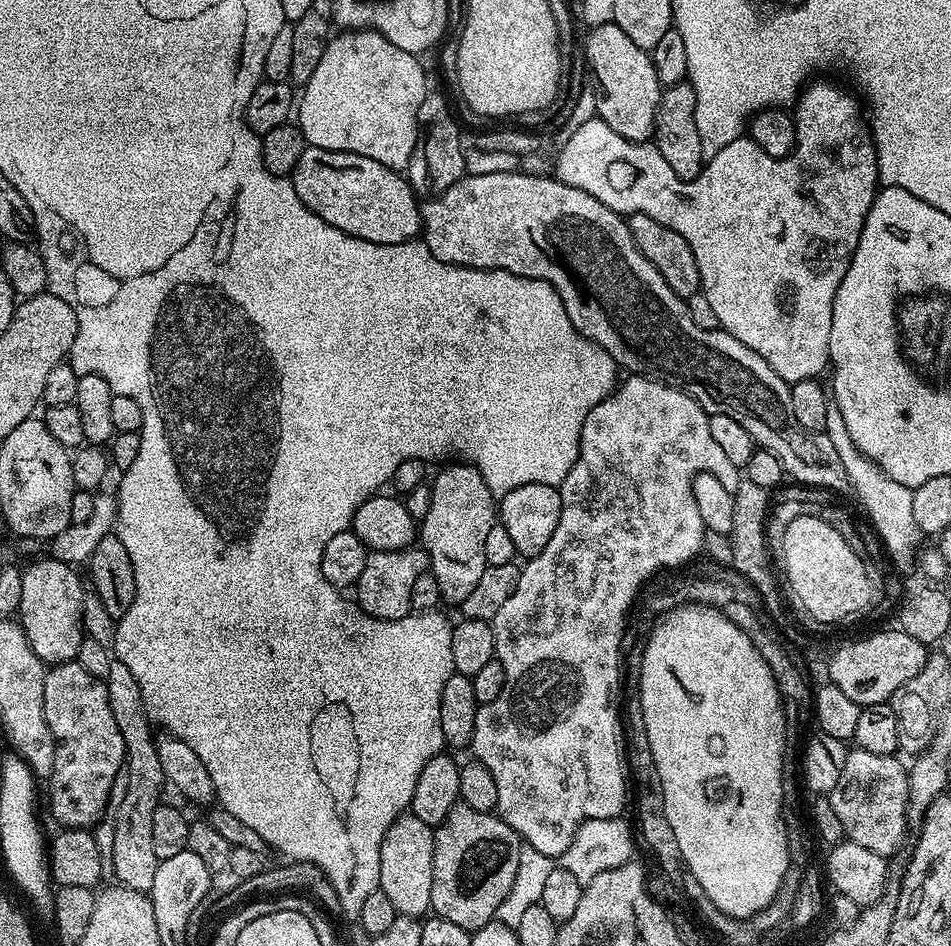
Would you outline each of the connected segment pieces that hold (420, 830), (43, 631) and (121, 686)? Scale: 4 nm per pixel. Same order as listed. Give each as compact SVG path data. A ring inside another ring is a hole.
M401 814L386 830L380 851L379 891L394 902L401 916L423 917L432 907L430 886L434 882L434 842L436 833L433 825L422 822L422 818Z
M51 558L37 559L37 564L32 564L23 569L22 596L18 611L18 623L24 629L26 638L38 654L38 658L45 665L66 664L75 661L78 654L78 646L86 639L84 632L84 588L80 585L80 576L71 564Z
M113 658L110 662L110 674L106 678L106 683L110 698L110 710L114 713L118 734L122 734L124 739L124 759L129 772L126 794L123 795L120 804L115 805L114 812L116 814L111 817L114 826L114 852L110 861L110 872L120 879L117 881L123 887L148 894L152 891L154 874L161 862L154 854L154 845L152 845L152 820L154 819L154 810L162 802L163 796L160 795L163 794L164 788L166 789L166 781L162 774L162 762L158 762L157 737L152 736L154 724L148 715L148 707L142 698L142 690L138 687L138 678L134 678L134 674L130 674L126 662Z

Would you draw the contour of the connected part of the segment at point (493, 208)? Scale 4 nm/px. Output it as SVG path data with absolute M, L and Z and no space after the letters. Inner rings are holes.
M524 170L503 172L502 174L478 174L477 176L465 174L458 182L454 182L454 186L450 186L450 190L446 190L440 196L425 199L421 203L420 226L423 243L427 244L430 254L434 254L434 258L438 258L443 264L457 264L463 268L497 268L498 270L506 270L515 276L525 276L546 282L556 291L558 298L562 298L562 306L566 306L566 314L570 318L574 330L578 330L586 338L590 338L595 344L602 346L602 350L606 350L606 354L610 354L610 358L614 358L614 362L621 369L629 368L627 370L629 373L637 376L649 376L651 380L660 380L672 388L677 388L679 392L685 392L687 396L697 400L705 412L709 414L726 414L726 418L734 418L734 422L740 423L746 430L746 434L750 434L750 438L756 443L757 448L770 450L770 454L774 454L774 458L778 458L778 462L782 462L785 477L791 478L795 483L807 484L810 488L825 490L833 488L836 492L847 489L849 485L846 469L842 467L842 458L838 458L838 453L835 452L834 446L830 443L828 433L825 431L811 432L798 426L798 418L794 418L794 406L790 406L790 385L782 378L778 378L778 374L774 374L774 370L770 370L768 363L762 358L758 358L758 354L754 354L754 350L742 346L742 342L738 342L738 338L734 338L729 332L720 328L702 330L702 326L698 326L698 322L694 322L694 318L690 318L690 310L685 297L674 294L674 290L670 290L670 286L666 286L666 278L662 278L662 274L658 274L658 270L654 270L652 263L644 259L638 246L634 246L634 238L630 238L628 221L625 217L621 216L619 212L602 206L602 202L598 202L598 198L590 198L590 194L586 194L574 186L566 186L551 175L548 176L527 176ZM632 280L640 280L644 289L639 292L638 289L632 288Z

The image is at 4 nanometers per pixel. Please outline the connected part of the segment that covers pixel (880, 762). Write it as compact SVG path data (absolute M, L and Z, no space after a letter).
M853 747L846 758L846 766L842 766L838 786L830 793L845 837L885 858L892 858L899 850L904 840L904 824L909 823L908 768L896 759L895 755L870 754L870 750Z

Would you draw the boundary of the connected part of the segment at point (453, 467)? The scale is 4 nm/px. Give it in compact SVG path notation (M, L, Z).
M448 462L443 465L444 469L437 474L436 477L431 477L430 487L432 493L430 494L430 510L426 514L424 520L419 521L418 524L418 544L419 547L423 548L424 553L428 556L428 567L430 571L434 574L434 578L438 578L438 590L440 591L441 597L445 601L448 600L452 603L452 606L458 606L466 598L466 594L470 594L470 590L474 590L474 586L478 583L478 578L482 578L482 574L488 568L488 563L486 562L486 533L489 532L490 526L494 526L498 523L498 500L497 497L492 495L490 486L486 486L484 481L484 475L474 467L474 465L467 462Z

